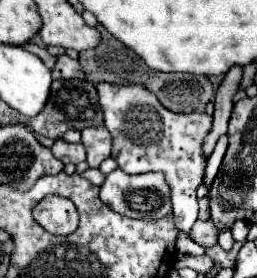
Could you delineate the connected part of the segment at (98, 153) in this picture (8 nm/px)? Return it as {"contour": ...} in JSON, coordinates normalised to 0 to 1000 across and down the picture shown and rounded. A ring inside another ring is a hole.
{"contour":[[[401,450],[331,457],[315,471],[315,514],[339,536],[346,601],[385,601],[393,579],[432,558],[432,486]]]}

